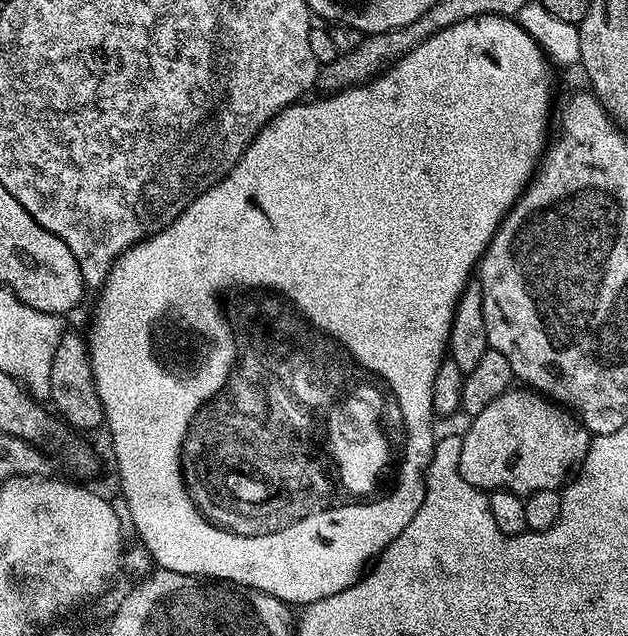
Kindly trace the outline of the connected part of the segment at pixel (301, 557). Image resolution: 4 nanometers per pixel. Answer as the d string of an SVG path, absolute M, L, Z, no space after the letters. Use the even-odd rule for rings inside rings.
M470 17L461 23L453 23L449 27L445 27L441 31L434 33L432 37L426 37L424 41L413 46L405 56L399 58L394 65L387 66L382 73L377 77L371 78L370 81L365 81L361 85L354 85L351 89L343 89L340 93L332 93L330 95L320 96L320 101L311 101L312 99L304 99L296 104L285 107L273 118L270 123L265 126L256 137L251 140L249 147L241 155L241 159L232 167L229 175L224 181L218 181L212 189L206 189L199 197L189 203L187 210L172 223L166 225L160 233L155 233L151 237L147 237L143 241L138 241L136 245L130 245L126 251L115 260L115 266L109 271L107 281L98 290L99 302L95 305L95 314L91 317L91 337L89 333L89 348L91 351L91 366L93 367L93 375L95 376L95 386L97 387L97 395L101 395L101 403L103 404L103 416L105 418L106 428L111 428L111 449L115 452L115 465L119 468L119 485L123 488L123 497L127 500L127 509L131 512L131 521L135 524L135 529L139 532L142 548L146 549L147 556L151 558L152 562L158 568L168 569L169 571L177 571L185 575L193 575L194 577L205 577L214 579L216 581L229 581L232 585L245 585L249 589L256 589L262 593L273 595L277 599L287 602L292 607L302 607L305 605L312 605L317 599L325 599L329 595L337 595L341 591L345 591L351 586L354 581L358 581L363 576L365 570L368 568L369 562L372 559L378 558L379 554L384 549L389 547L389 543L393 543L393 539L397 539L397 535L401 535L401 531L405 531L405 527L409 527L409 522L412 521L413 515L417 515L417 507L421 507L421 503L425 499L425 487L427 486L427 468L431 462L431 456L435 450L435 442L437 440L437 433L431 430L431 421L433 422L433 414L431 408L433 407L433 375L437 375L437 367L441 367L441 363L448 356L447 340L449 339L449 331L453 323L453 315L455 308L459 302L459 297L462 295L464 289L467 288L469 282L472 280L473 274L476 272L480 259L483 258L483 253L487 250L487 244L493 239L493 235L499 230L499 225L503 222L503 218L507 216L507 212L515 206L515 200L523 194L523 190L527 188L527 184L535 176L535 170L545 152L545 146L549 141L549 129L547 133L547 116L551 113L551 69L549 58L543 49L529 34L527 34L522 27L520 27L518 20L510 17ZM209 269L223 269L233 277L249 277L249 275L257 275L263 273L263 281L275 281L275 286L280 289L293 289L299 291L299 297L307 297L309 305L315 305L315 321L319 321L324 329L331 329L331 333L335 333L335 337L339 337L341 333L345 333L351 341L355 341L355 345L365 345L371 349L371 353L375 355L375 359L379 361L378 374L383 374L387 381L391 381L393 387L393 394L397 395L397 403L400 407L410 411L408 422L408 429L410 429L410 442L405 454L405 476L403 484L399 485L398 493L391 497L388 501L380 502L379 505L370 505L370 507L347 508L338 509L329 516L314 517L303 523L294 530L287 530L285 535L277 535L275 537L268 537L257 543L245 543L243 539L235 537L225 537L218 535L215 529L210 527L197 525L191 521L191 507L187 503L187 498L184 497L184 488L182 487L182 479L177 474L177 458L180 457L180 450L182 449L181 438L186 434L188 428L187 423L189 419L193 419L195 415L195 404L198 401L203 401L205 395L216 393L221 383L221 378L227 377L227 345L223 343L223 339L219 339L219 329L203 329L199 323L199 293L201 293L201 283L203 283L203 275Z

